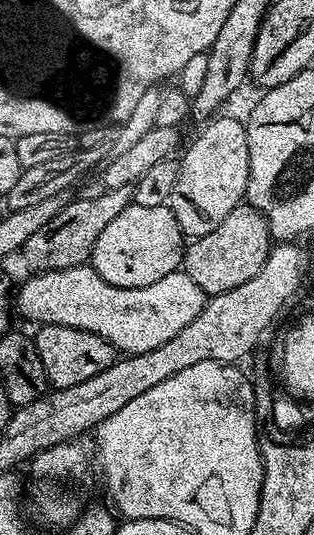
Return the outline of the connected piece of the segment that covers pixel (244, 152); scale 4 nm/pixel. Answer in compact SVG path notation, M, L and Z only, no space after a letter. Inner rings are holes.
M217 115L203 125L204 128L192 140L192 145L179 157L180 169L174 181L170 207L185 237L195 238L210 234L234 206L238 206L248 194L250 178L250 150L248 130L243 119Z

